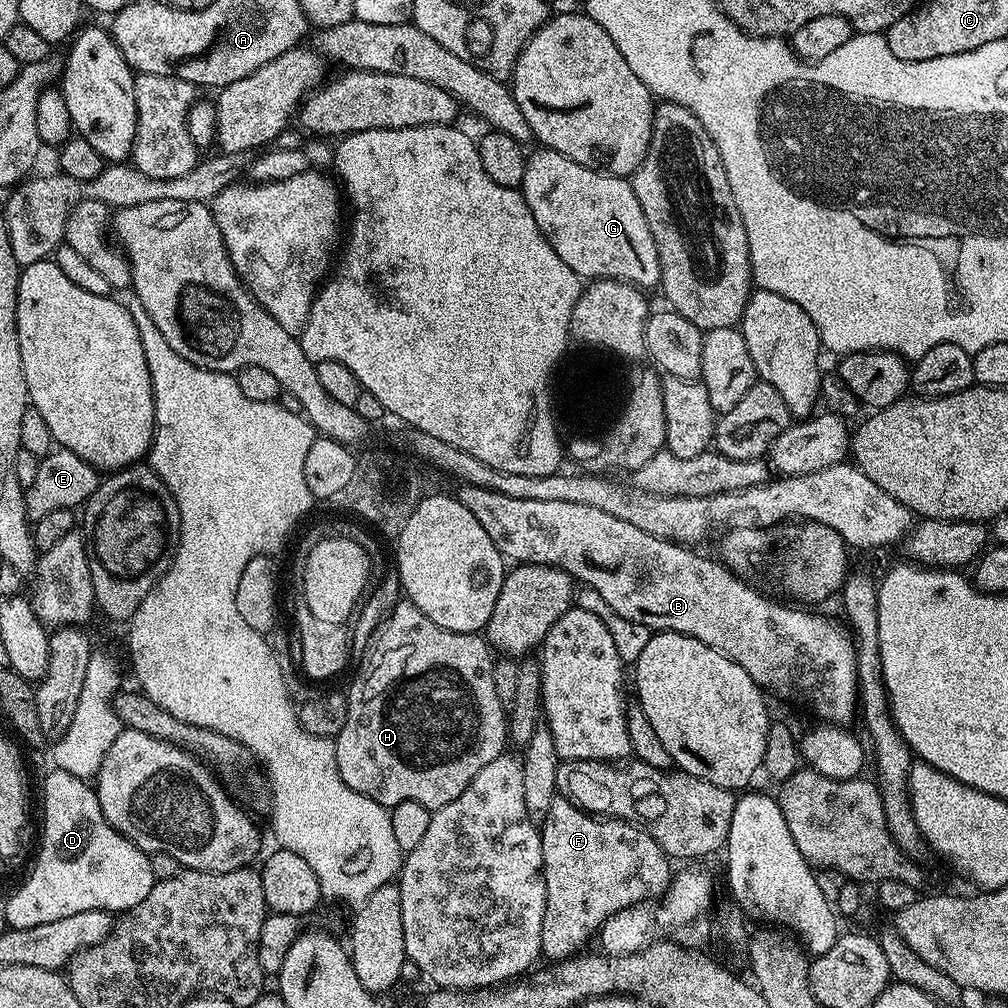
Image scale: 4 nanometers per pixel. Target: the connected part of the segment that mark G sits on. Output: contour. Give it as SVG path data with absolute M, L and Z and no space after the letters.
M539 151L528 156L522 191L526 206L530 206L530 214L534 214L534 222L538 222L554 254L558 254L558 258L562 258L562 262L582 278L618 280L622 284L635 284L641 290L655 289L660 283L658 250L631 183L622 176L596 172L557 152Z

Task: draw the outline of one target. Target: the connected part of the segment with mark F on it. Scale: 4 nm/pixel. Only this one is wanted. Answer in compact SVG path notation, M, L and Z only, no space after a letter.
M558 794L552 799L550 810L546 814L544 823L539 825L540 841L542 842L542 858L544 859L544 881L546 882L546 914L542 918L542 946L541 953L545 957L549 956L549 961L563 962L573 954L579 953L580 948L588 939L595 937L599 933L600 927L606 923L610 916L618 914L622 910L632 908L636 904L655 901L657 898L664 895L669 884L672 883L674 875L673 865L670 863L670 857L660 849L656 839L648 833L648 829L636 822L628 820L618 820L615 818L597 818L590 812L583 812L580 807L573 804L567 796Z

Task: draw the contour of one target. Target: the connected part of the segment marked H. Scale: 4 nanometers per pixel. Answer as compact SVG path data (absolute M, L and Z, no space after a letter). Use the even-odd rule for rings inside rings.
M401 598L400 601L392 607L392 611L381 620L380 626L377 628L376 635L370 645L370 651L367 653L363 663L364 662L364 669L357 674L356 681L354 681L349 688L346 688L346 695L348 698L346 726L342 726L342 730L334 738L336 742L338 774L342 774L342 782L346 782L346 786L350 786L350 790L358 790L358 794L366 794L366 798L374 798L374 802L378 802L383 808L389 810L394 806L398 806L398 802L418 802L422 806L429 808L429 810L435 810L442 806L446 806L450 802L454 802L454 798L458 798L458 794L462 794L462 790L466 790L466 786L470 786L470 782L474 782L474 778L478 778L482 766L490 766L490 762L494 762L494 758L505 755L506 748L504 748L504 743L507 745L510 740L508 735L508 712L506 711L505 701L498 698L498 690L494 686L494 652L483 635L475 632L455 632L454 630L446 630L442 626L438 626L438 622L430 622L430 618L426 618L426 614L422 614L422 610L418 610L418 606L414 606L411 600Z

